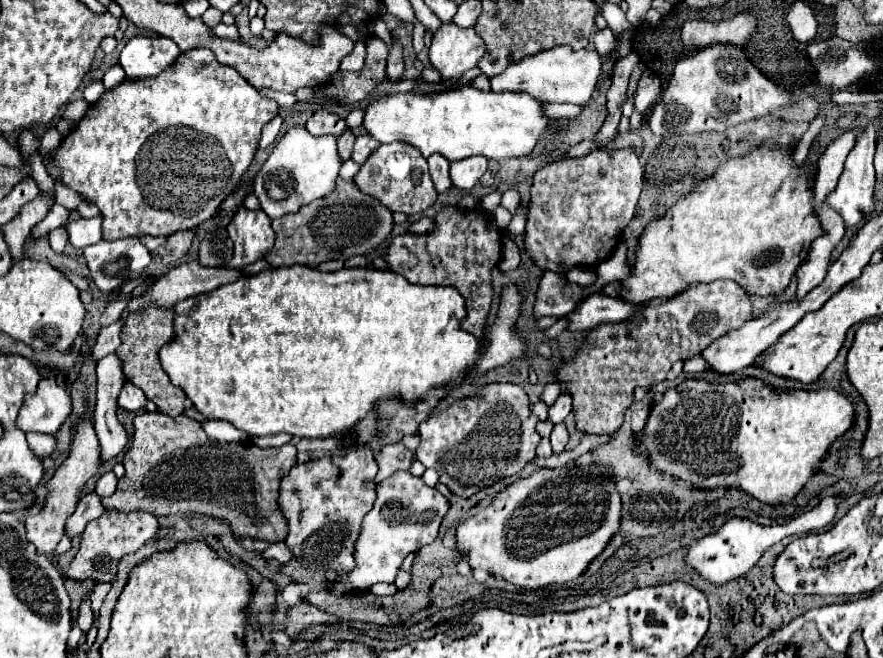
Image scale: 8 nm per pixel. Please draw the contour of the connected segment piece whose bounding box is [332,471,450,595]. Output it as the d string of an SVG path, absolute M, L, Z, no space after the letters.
M396 471L390 479L386 479L384 483L380 483L376 487L376 493L378 493L378 497L374 501L374 507L364 517L360 539L356 541L356 569L350 575L338 575L334 579L334 583L332 583L332 593L334 595L344 595L348 591L364 593L364 591L368 591L368 587L372 583L378 583L378 581L392 583L400 565L402 565L402 561L404 561L404 557L408 553L416 553L420 547L432 543L438 537L440 523L450 509L448 499L438 489L428 487L420 477L414 477L410 471Z

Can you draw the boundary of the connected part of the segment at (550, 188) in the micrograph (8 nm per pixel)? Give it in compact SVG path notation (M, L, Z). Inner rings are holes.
M618 149L612 153L592 151L584 157L562 159L542 167L534 175L530 189L532 207L528 211L528 223L526 223L526 249L530 257L538 263L540 269L552 269L552 271L558 271L560 265L564 267L564 271L568 271L570 267L596 267L612 253L622 231L634 217L643 183L644 169L634 149Z

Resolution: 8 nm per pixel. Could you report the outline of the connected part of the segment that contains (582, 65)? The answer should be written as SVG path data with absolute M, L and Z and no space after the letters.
M558 45L548 51L540 51L530 59L522 59L512 63L502 75L490 77L492 91L516 91L516 93L530 93L532 97L540 99L542 103L574 103L584 105L590 101L592 89L596 85L600 73L600 53L596 49L580 49L574 51L568 45Z

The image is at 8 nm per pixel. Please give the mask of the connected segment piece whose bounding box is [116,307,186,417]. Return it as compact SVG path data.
M148 307L144 313L134 313L126 319L124 327L122 327L122 345L116 351L116 355L120 355L120 359L124 359L124 373L126 379L140 387L146 397L150 401L154 401L158 405L158 409L170 417L178 417L184 411L184 399L186 393L180 387L174 387L170 383L168 373L162 369L158 351L164 343L168 343L174 335L172 331L172 317L174 311L172 309L158 309L158 307Z

